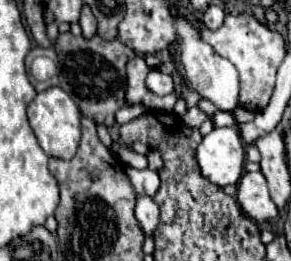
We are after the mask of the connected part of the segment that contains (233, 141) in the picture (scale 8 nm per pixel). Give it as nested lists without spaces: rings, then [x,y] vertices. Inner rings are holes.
[[[213,128],[211,134],[203,138],[203,142],[197,146],[195,154],[201,174],[217,186],[227,186],[227,184],[237,184],[241,174],[243,174],[243,162],[245,162],[245,148],[239,132],[235,128]]]

